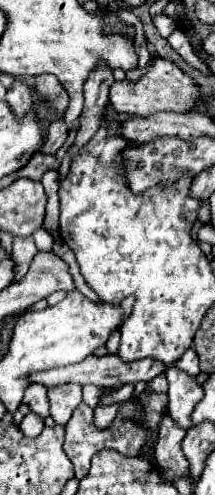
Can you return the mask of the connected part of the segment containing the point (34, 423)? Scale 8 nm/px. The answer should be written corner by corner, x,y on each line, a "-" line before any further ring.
33,412
25,414
25,418
23,418
21,426
19,426
23,430
23,434
27,434
27,436
39,436
44,427
44,418
37,418

